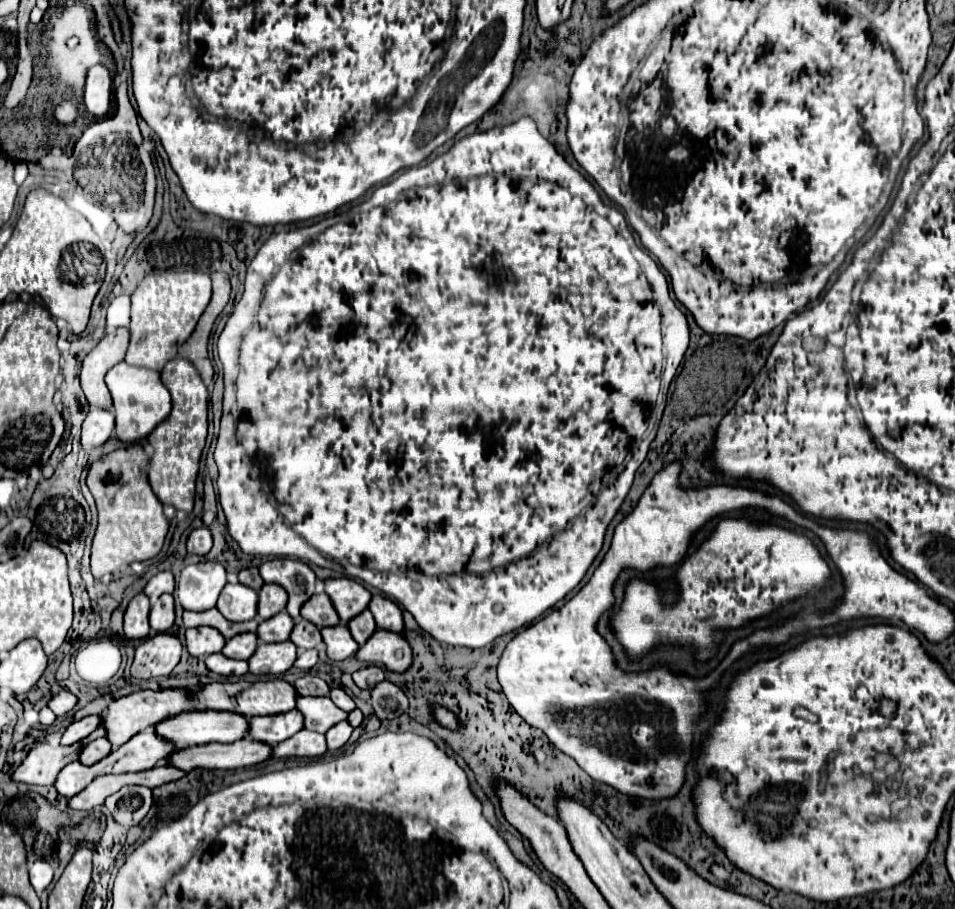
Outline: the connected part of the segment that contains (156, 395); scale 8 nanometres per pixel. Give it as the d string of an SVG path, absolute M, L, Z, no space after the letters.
M119 362L105 376L107 388L113 396L115 410L115 434L121 442L137 442L147 438L159 422L163 422L171 414L171 396L163 386L159 372L149 368L135 368L127 362Z

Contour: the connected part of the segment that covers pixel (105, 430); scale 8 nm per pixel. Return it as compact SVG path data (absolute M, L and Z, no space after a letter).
M95 408L87 414L83 422L83 432L81 432L81 444L85 448L95 448L103 446L109 436L113 434L113 412Z

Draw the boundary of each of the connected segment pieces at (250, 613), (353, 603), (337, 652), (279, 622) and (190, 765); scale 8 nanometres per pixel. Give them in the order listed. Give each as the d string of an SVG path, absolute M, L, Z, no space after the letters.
M227 584L217 602L219 612L231 622L245 622L257 616L257 592L243 584Z
M327 578L323 584L341 622L349 622L353 616L363 612L371 600L371 592L351 578Z
M345 624L321 628L321 636L323 636L323 642L327 644L327 656L331 660L345 660L353 656L359 648L359 644L353 640Z
M279 612L269 620L263 620L257 628L257 636L261 642L285 642L293 630L295 622L287 612Z
M243 738L237 742L209 742L207 746L189 746L183 750L177 750L171 758L171 764L181 770L193 770L193 768L241 768L241 766L253 766L271 756L271 746L257 742L253 738Z

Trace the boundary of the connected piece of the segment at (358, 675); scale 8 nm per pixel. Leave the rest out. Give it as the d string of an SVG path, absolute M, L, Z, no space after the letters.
M365 666L365 668L361 668L361 670L357 670L353 674L353 680L355 680L355 684L359 688L371 690L375 684L379 684L379 682L385 680L385 672L379 666Z

